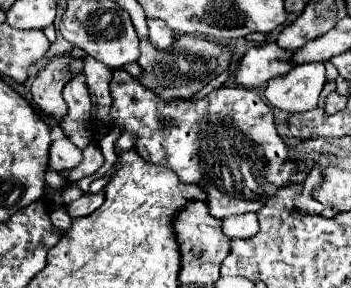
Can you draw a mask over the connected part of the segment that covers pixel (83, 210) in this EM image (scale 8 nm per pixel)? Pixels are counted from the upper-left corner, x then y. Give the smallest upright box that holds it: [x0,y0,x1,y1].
[66,194,104,218]

